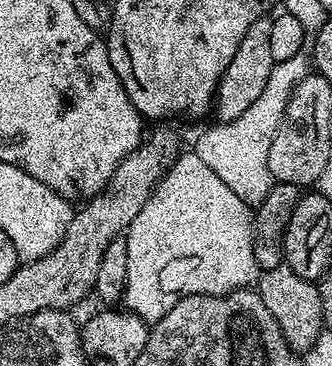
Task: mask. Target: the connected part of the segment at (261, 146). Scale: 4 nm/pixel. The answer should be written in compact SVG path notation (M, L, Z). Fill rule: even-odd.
M297 53L289 59L281 59L270 69L270 78L266 81L266 89L262 89L258 101L246 109L240 117L234 117L234 121L229 123L213 122L213 127L208 127L196 139L194 150L198 157L202 157L202 162L209 167L221 181L226 184L242 201L249 205L259 205L266 197L266 193L271 189L274 182L270 173L270 145L280 128L282 117L286 113L288 99L292 96L293 89L299 85L310 73L310 59L307 54Z

